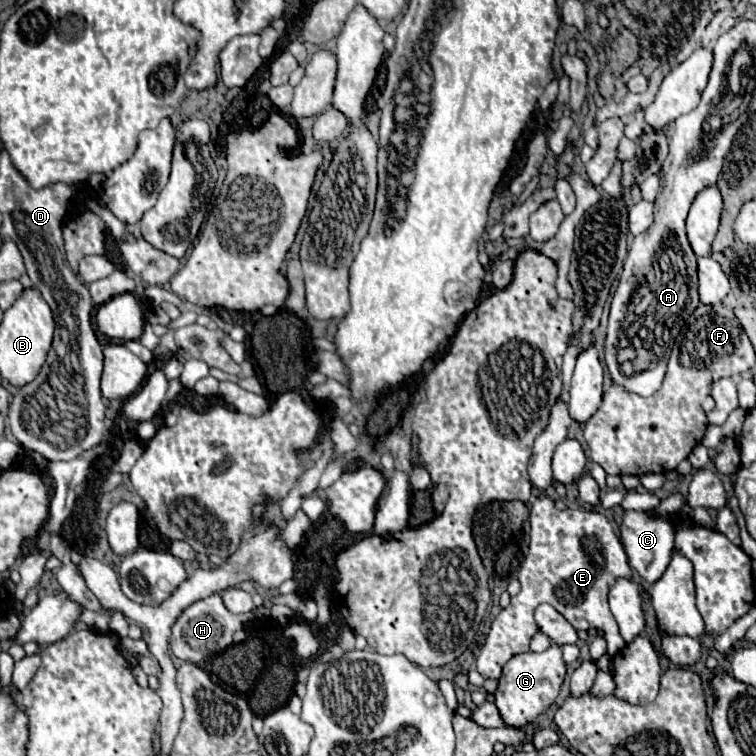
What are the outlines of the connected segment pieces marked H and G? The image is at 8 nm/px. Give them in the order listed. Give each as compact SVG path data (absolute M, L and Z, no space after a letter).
M211 594L209 598L203 598L201 602L193 602L193 606L183 610L183 614L179 616L179 620L173 626L169 646L177 658L201 662L209 654L225 650L233 642L233 632L235 632L233 614L225 608L219 594Z
M553 644L549 650L541 654L525 652L513 656L505 664L503 676L499 678L499 688L495 692L495 706L499 708L503 724L511 728L525 728L527 724L533 724L555 702L563 678L565 678L565 660L557 644Z

